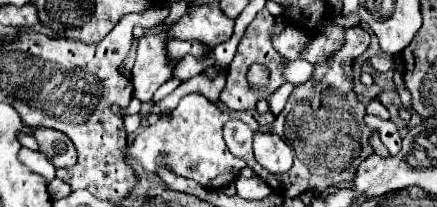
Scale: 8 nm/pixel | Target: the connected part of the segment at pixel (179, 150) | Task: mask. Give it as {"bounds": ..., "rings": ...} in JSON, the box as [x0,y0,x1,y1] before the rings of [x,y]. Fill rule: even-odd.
{"bounds":[127,94,259,190],"rings":[[[189,94],[181,98],[181,102],[177,104],[177,108],[171,112],[169,118],[159,118],[157,124],[145,128],[137,136],[137,140],[131,146],[127,146],[127,154],[137,158],[141,166],[153,174],[159,172],[161,154],[165,154],[163,162],[173,174],[195,180],[207,190],[225,188],[233,184],[235,176],[247,166],[245,160],[235,158],[223,142],[223,134],[219,128],[223,128],[223,122],[229,118],[239,118],[251,128],[259,128],[251,112],[231,112],[231,110],[225,112],[225,110],[219,110],[219,106],[207,100],[205,96]]]}

